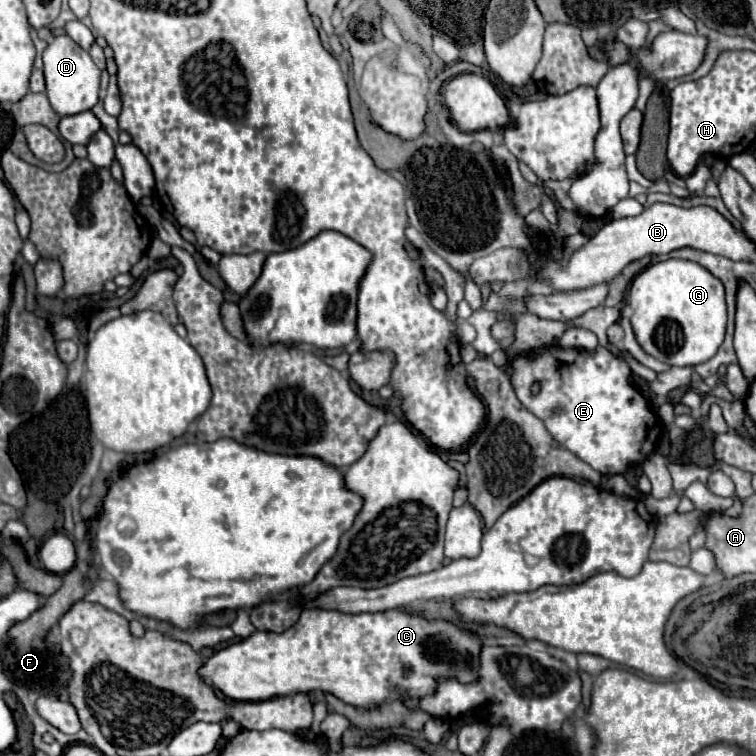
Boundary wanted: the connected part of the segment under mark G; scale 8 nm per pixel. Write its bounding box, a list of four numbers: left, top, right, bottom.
[627,259,727,367]

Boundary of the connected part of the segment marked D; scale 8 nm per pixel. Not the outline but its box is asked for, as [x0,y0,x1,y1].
[43,35,101,117]

